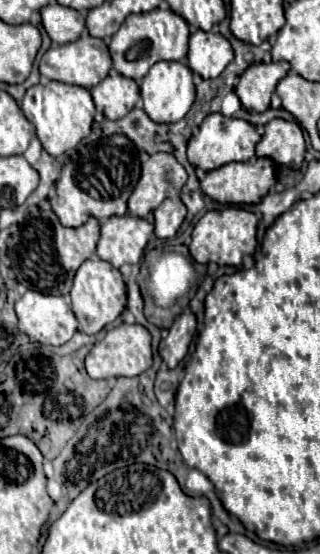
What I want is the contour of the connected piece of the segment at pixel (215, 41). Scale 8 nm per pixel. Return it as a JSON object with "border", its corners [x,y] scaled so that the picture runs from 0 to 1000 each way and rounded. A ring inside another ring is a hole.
{"border":[[[619,54],[594,61],[588,119],[631,141],[675,141],[731,108],[719,76],[688,58]]]}

